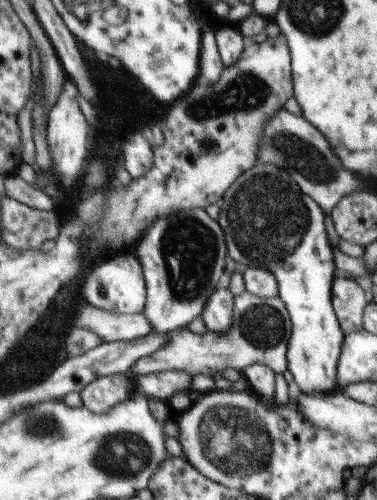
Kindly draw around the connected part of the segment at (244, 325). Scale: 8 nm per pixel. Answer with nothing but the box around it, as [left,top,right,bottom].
[130,290,291,375]

